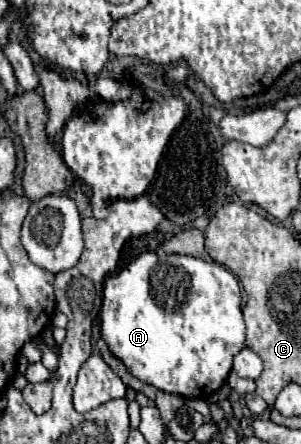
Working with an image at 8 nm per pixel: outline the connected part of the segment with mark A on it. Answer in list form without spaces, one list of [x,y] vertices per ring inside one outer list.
[[[146,251],[120,273],[104,283],[104,303],[100,311],[102,337],[110,351],[140,381],[160,391],[186,399],[208,399],[222,387],[232,369],[232,359],[246,347],[246,327],[242,319],[242,291],[238,279],[222,265],[190,255],[166,255]]]

